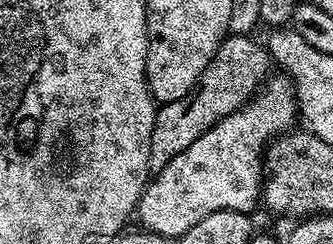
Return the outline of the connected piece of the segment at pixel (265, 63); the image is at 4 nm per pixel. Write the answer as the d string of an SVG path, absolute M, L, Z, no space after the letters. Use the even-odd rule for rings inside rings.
M227 35L216 50L212 62L200 74L196 86L184 94L184 98L176 98L176 102L161 105L154 113L152 126L152 142L150 143L150 171L157 174L176 154L188 150L200 134L204 134L216 121L228 118L249 102L251 96L262 87L271 75L272 59L261 43L254 41L253 35Z

